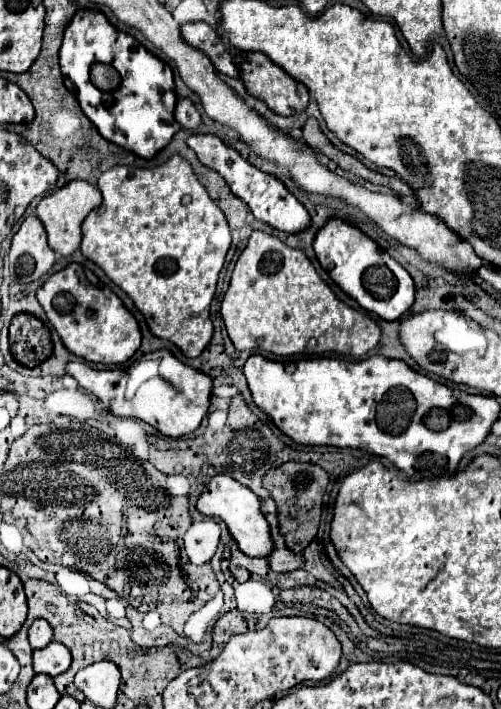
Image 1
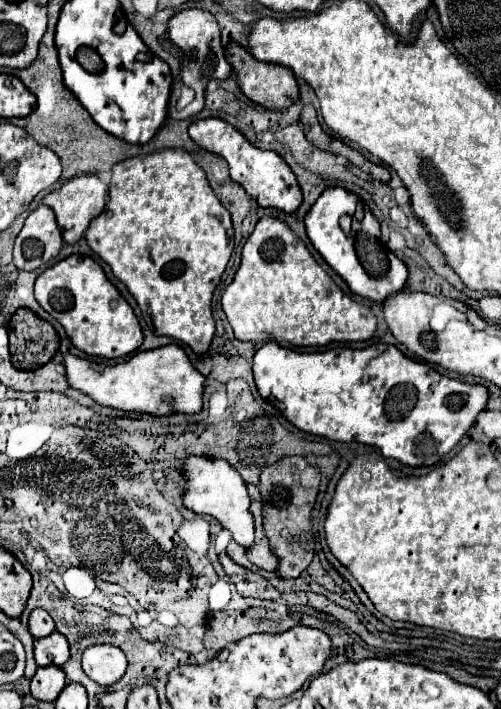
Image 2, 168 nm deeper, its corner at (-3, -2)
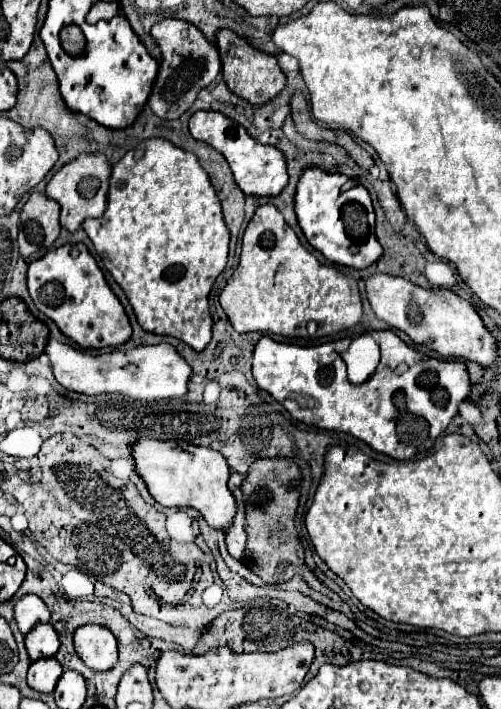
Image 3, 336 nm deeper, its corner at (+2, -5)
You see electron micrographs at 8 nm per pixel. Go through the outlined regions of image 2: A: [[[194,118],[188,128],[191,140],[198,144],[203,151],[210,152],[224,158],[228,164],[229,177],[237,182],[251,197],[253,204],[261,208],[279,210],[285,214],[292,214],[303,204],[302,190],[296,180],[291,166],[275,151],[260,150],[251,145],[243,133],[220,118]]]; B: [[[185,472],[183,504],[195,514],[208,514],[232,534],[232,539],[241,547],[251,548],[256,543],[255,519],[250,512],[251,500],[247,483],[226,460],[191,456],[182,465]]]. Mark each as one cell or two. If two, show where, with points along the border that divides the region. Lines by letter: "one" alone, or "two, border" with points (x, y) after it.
A: one
B: one

